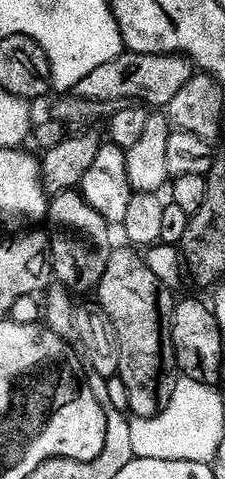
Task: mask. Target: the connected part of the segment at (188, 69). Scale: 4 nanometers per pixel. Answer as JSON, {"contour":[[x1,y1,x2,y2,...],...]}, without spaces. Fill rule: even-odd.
{"contour":[[123,51,115,59,107,59,107,63,99,63,92,71,87,71,83,79,75,86,76,96,88,101,104,103,121,103,132,99,149,107,167,107,171,99,187,79,191,79,195,66,188,56,180,53,131,53]]}

